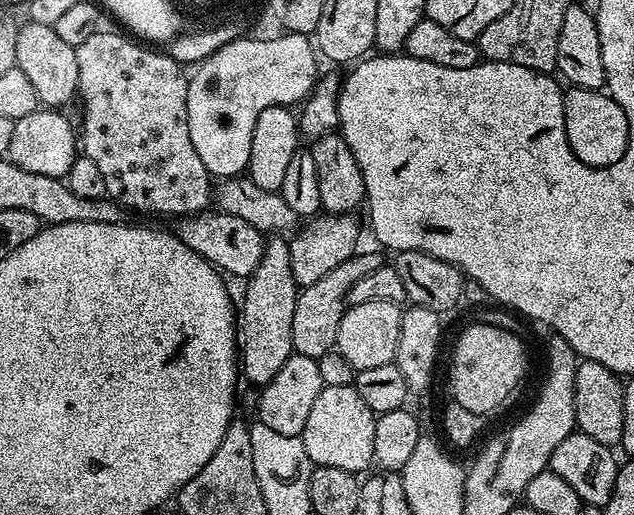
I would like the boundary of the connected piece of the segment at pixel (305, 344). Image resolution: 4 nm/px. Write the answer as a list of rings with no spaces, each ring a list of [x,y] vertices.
[[[357,252],[342,264],[338,264],[338,268],[330,268],[330,272],[322,276],[322,280],[314,280],[314,284],[303,287],[297,293],[294,304],[294,336],[292,337],[292,348],[295,353],[317,359],[335,347],[338,324],[344,315],[350,288],[354,288],[354,284],[358,284],[362,276],[374,272],[374,268],[378,268],[381,264],[382,258],[378,255]]]

